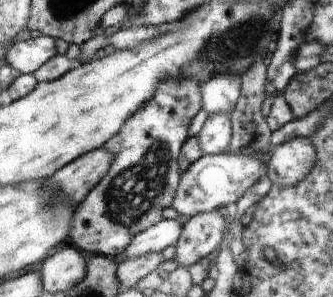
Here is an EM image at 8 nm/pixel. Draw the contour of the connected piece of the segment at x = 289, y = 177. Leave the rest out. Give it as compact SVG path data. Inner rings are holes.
M294 137L272 149L266 175L272 184L289 187L306 178L315 160L316 153L309 138Z

